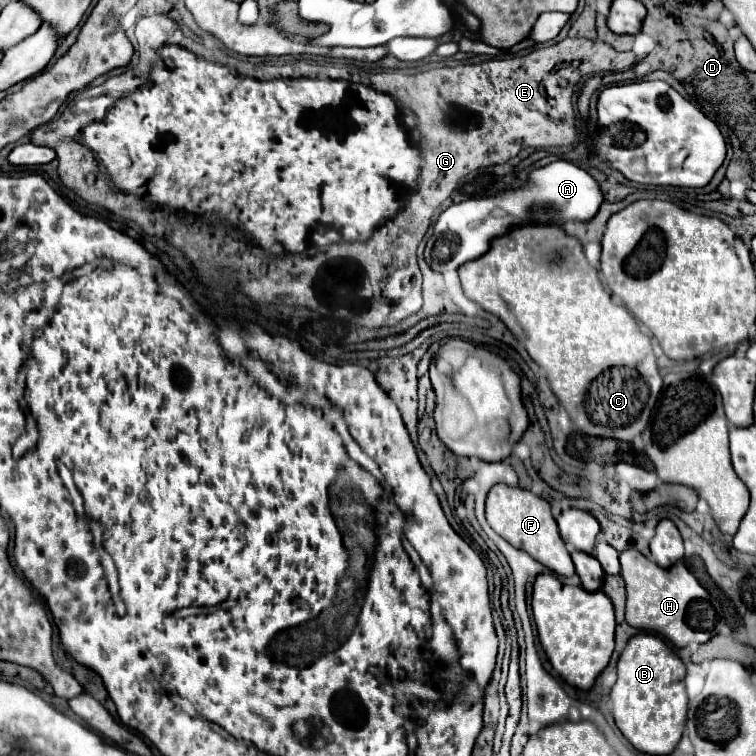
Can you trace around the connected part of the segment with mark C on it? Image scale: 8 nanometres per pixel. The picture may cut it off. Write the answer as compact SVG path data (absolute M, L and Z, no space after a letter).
M555 225L517 227L493 239L485 255L461 265L459 279L465 297L497 315L515 335L525 335L523 343L529 357L545 369L553 393L581 433L629 443L643 433L663 379L655 365L651 339L639 331L637 321L625 307L611 301L601 285L599 271L585 261L581 243L575 237Z

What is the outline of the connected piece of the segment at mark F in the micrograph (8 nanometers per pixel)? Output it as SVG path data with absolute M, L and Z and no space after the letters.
M499 483L491 487L487 495L487 523L513 547L527 551L533 559L543 563L547 569L551 569L557 575L571 577L575 573L573 561L565 549L565 543L559 535L557 523L549 511L549 503L537 495L533 495L527 489L521 487L509 487L505 483Z

